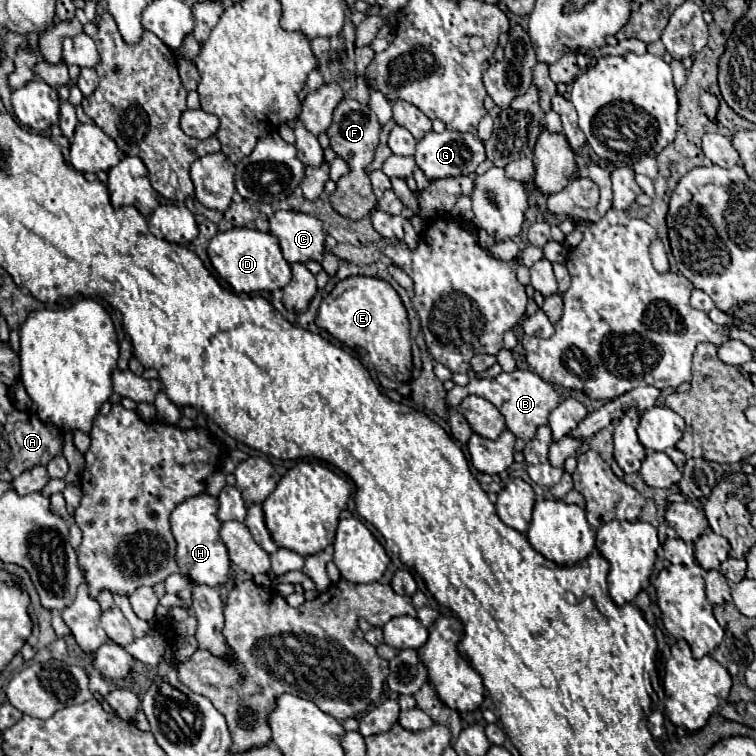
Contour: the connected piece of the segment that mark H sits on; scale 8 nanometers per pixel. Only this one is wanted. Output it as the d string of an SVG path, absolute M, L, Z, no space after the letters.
M200 494L176 506L170 516L172 534L176 540L176 564L180 568L180 574L190 578L194 584L206 584L212 588L224 584L230 572L230 558L220 538L222 524L216 512L218 512L218 500L210 494Z

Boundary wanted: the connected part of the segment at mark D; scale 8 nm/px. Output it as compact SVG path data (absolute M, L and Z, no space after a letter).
M232 228L228 232L218 232L208 244L208 256L214 270L236 290L236 292L272 292L284 288L292 274L290 264L284 260L276 236L252 228Z

